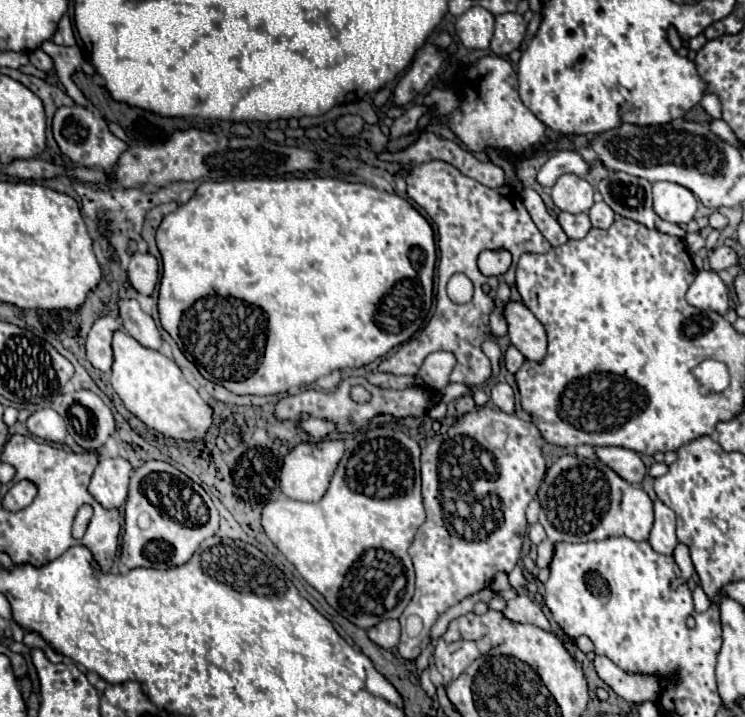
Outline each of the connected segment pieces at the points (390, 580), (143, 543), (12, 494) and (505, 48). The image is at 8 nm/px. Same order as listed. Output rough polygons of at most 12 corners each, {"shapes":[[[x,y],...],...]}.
{"shapes":[[[346,436],[320,502],[262,526],[360,628],[412,600],[420,446]],[[168,462],[130,478],[120,560],[170,568],[218,530],[210,496]],[[22,480],[8,490],[6,510],[26,508],[36,496],[36,486]],[[520,14],[496,16],[490,50],[508,56],[526,34]]]}

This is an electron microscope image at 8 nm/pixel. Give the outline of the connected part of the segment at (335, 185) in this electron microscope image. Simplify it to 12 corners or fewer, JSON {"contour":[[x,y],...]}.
{"contour":[[338,177],[207,180],[162,328],[282,394],[410,340],[436,242]]}

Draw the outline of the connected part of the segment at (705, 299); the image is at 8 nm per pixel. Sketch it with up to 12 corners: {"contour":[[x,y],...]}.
{"contour":[[712,270],[690,284],[690,306],[728,312],[728,288]]}

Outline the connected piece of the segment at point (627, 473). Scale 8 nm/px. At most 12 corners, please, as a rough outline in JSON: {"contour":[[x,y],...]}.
{"contour":[[594,448],[620,478],[640,484],[646,466],[628,448]]}

